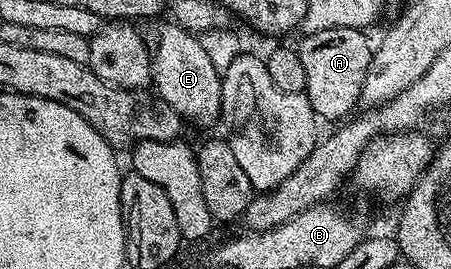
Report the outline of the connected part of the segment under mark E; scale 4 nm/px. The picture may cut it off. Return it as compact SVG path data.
M168 24L158 31L157 46L154 44L151 49L152 88L156 96L163 98L186 122L194 121L197 125L209 125L213 120L216 122L221 115L221 73L211 63L207 52L203 51L200 36L190 33L182 25Z

